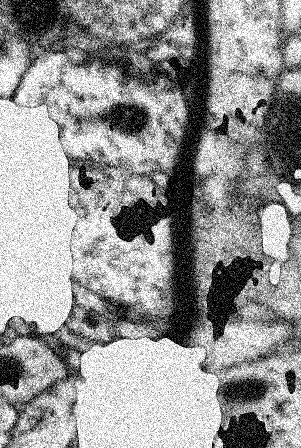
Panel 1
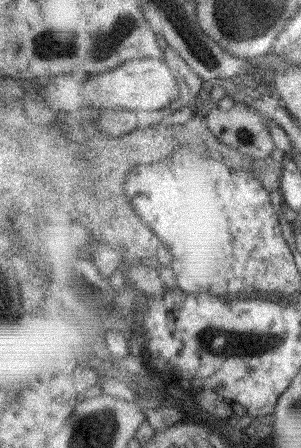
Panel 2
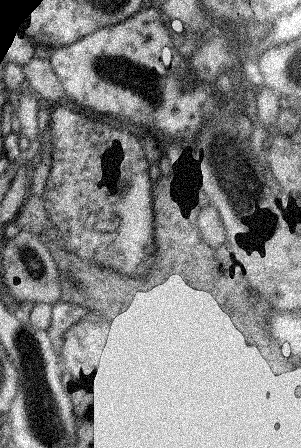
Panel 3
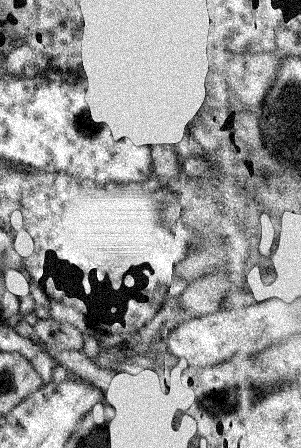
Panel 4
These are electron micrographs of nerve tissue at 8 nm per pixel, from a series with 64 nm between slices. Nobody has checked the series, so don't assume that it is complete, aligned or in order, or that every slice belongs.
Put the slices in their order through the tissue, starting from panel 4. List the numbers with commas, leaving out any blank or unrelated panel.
4, 1, 2, 3

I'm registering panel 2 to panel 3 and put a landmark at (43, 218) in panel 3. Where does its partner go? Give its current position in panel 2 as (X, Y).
(259, 181)

